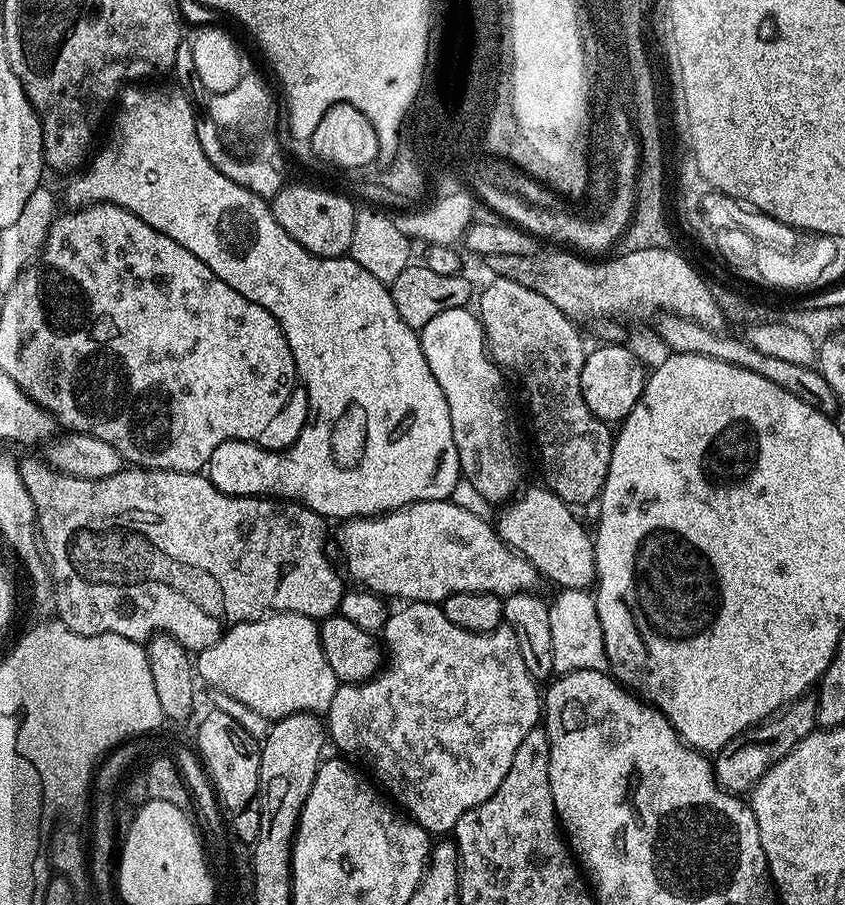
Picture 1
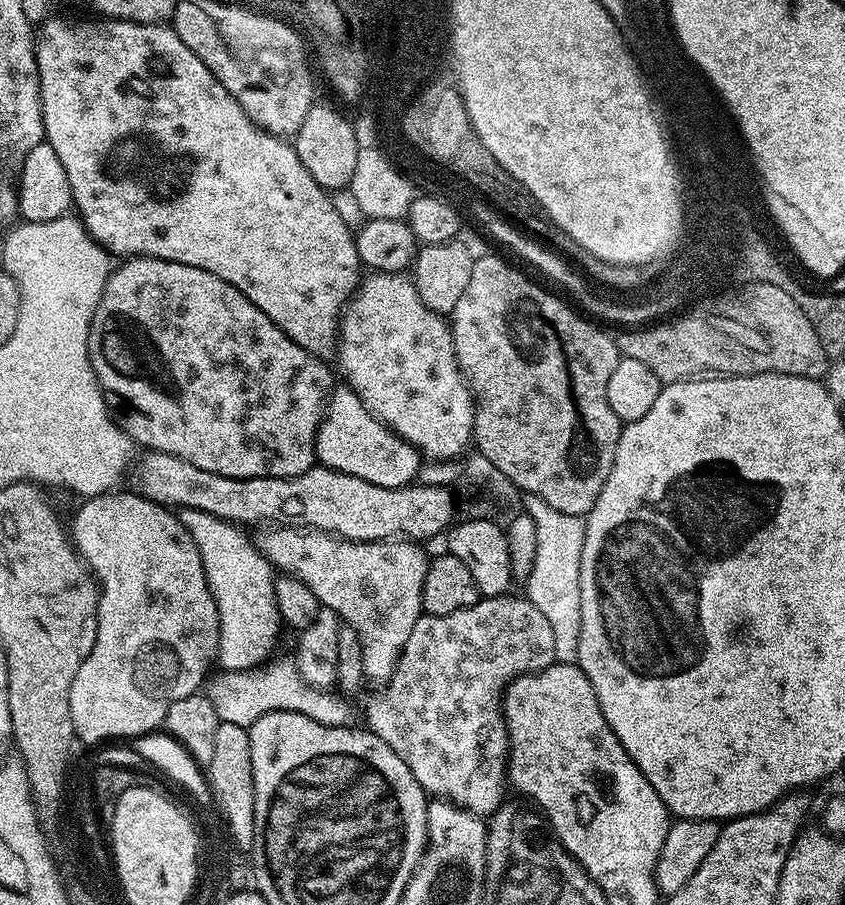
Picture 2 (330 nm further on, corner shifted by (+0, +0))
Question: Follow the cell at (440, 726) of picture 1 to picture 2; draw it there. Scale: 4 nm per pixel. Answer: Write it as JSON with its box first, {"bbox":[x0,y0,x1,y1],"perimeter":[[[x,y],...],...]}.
{"bbox":[367,595,556,818],"perimeter":[[[512,595],[485,596],[466,610],[454,610],[454,614],[446,614],[448,620],[439,620],[439,618],[433,620],[430,615],[421,614],[418,622],[414,622],[414,630],[410,630],[412,640],[406,638],[406,646],[398,658],[394,674],[389,678],[388,683],[376,690],[376,693],[368,700],[367,731],[382,738],[382,742],[386,742],[386,746],[390,746],[390,750],[394,750],[394,754],[398,754],[398,758],[402,758],[402,762],[410,766],[410,774],[418,778],[418,786],[422,786],[429,797],[449,800],[450,803],[457,804],[459,808],[464,808],[481,818],[491,817],[492,813],[506,800],[504,788],[506,789],[508,774],[508,731],[502,711],[504,689],[511,680],[517,680],[519,676],[525,676],[531,672],[541,672],[544,668],[549,668],[556,660],[554,633],[550,631],[546,617],[539,612],[538,606],[531,604],[523,595]]]}

